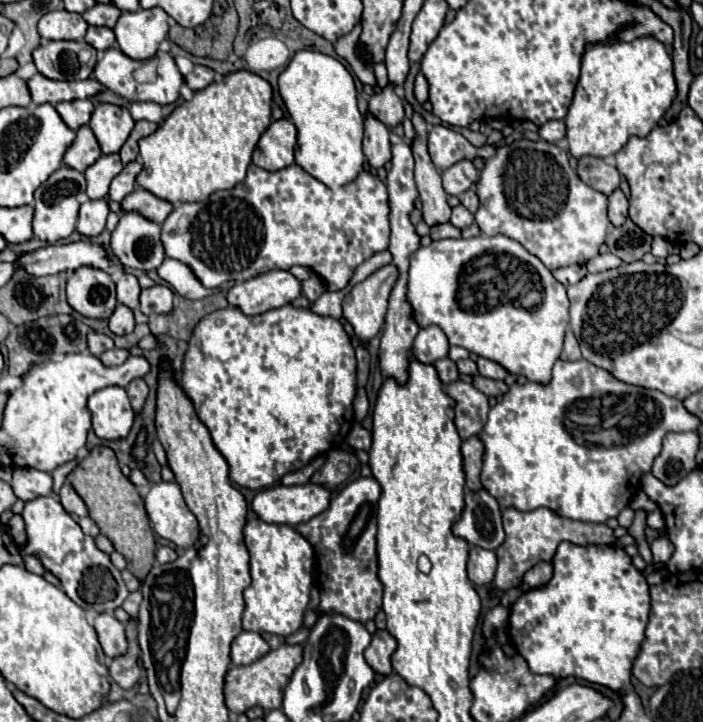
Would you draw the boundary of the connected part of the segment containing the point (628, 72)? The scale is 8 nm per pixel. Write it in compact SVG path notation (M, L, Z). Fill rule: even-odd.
M613 33L611 43L587 43L581 57L581 75L573 103L565 117L567 141L573 157L615 155L629 137L645 137L665 115L677 95L671 55L657 37L645 35L635 41L619 41Z

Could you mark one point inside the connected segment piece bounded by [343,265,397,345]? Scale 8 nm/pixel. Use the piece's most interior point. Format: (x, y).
(365, 306)

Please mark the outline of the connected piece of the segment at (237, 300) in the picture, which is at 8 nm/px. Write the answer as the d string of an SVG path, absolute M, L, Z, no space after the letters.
M269 271L265 275L253 277L249 281L243 283L235 283L229 291L227 291L227 301L231 307L241 309L241 313L245 315L261 315L269 309L277 309L283 307L287 303L291 303L293 299L297 299L301 295L301 283L289 273L289 271Z

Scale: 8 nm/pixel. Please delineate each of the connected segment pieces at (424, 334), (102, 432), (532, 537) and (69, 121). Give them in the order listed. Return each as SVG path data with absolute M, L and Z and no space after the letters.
M425 327L413 341L413 353L421 363L435 363L449 353L449 341L439 327Z
M111 385L95 391L87 401L87 409L91 411L93 431L99 439L117 441L129 435L135 411L123 387Z
M505 509L503 511L503 527L505 527L505 543L495 551L497 553L497 571L493 579L493 593L495 591L507 591L511 587L523 585L523 575L529 571L529 567L535 567L541 561L553 561L553 555L559 547L559 543L569 541L573 545L615 545L613 529L607 525L593 525L593 523L581 523L571 521L555 515L549 509L535 509L529 513L517 511L517 509Z
M75 99L75 101L63 101L57 107L57 113L65 121L65 125L73 131L77 131L81 125L89 123L91 113L93 113L93 103L91 99Z

